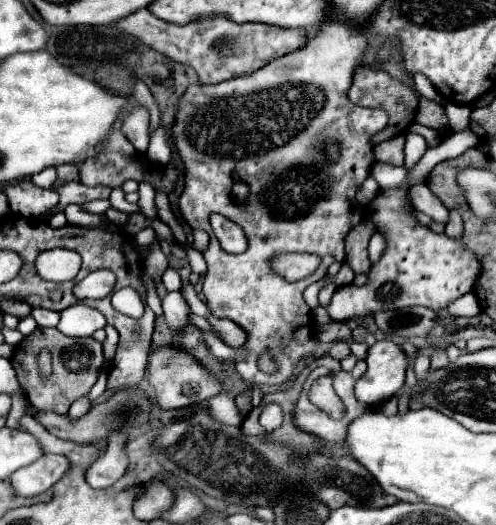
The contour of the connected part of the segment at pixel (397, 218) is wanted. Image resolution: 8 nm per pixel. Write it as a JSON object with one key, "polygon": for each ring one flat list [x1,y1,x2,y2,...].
{"polygon":[[471,127,451,133,449,137,443,137,437,147,427,149,427,153,415,163,415,167,407,171,407,179,401,187,381,189,377,193,377,197,369,205,369,211,371,221,383,233,387,247,381,259,371,265,365,285,359,287,355,283,349,283,335,289,333,299,327,307,327,313,335,321,363,319,367,315,375,315,377,311,403,309,413,305,443,311,449,303,473,289,475,273,479,273,479,263,475,261,475,255,463,245,461,239,447,239,445,233,439,235,433,233,429,227,423,227,407,209,407,193,413,185,423,183,439,161,455,159,459,157,459,153,465,153,469,147,477,145,479,137,471,131]]}

